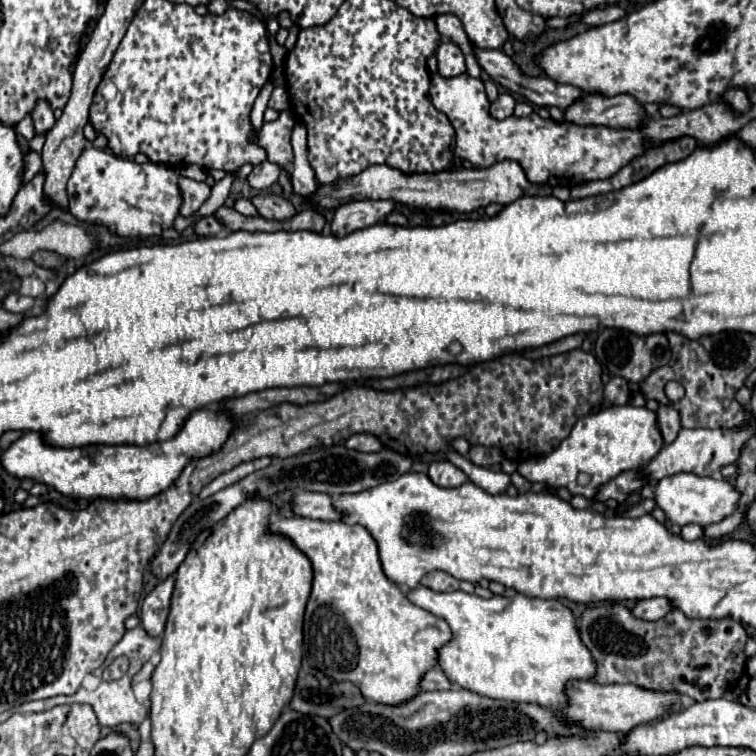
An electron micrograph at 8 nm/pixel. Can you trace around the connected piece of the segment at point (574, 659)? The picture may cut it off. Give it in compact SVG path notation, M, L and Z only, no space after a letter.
M418 586L406 594L406 598L428 610L434 616L440 616L448 622L452 630L452 640L438 648L438 666L444 676L470 692L496 698L496 700L512 700L512 702L534 702L544 708L564 708L566 694L564 684L572 678L590 680L596 672L596 664L592 664L592 656L584 644L580 644L580 634L576 632L576 620L570 608L560 604L558 600L542 600L528 598L524 594L516 594L514 598L494 596L480 598L468 592L434 592L426 586Z

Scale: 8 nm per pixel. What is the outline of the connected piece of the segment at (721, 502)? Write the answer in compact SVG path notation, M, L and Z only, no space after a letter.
M680 472L674 476L662 478L662 480L658 480L658 484L654 488L656 506L660 506L666 514L666 518L678 526L686 526L692 522L700 524L700 526L708 526L708 524L720 522L722 518L726 518L734 512L738 498L740 498L740 494L728 480L712 478L712 476L696 476L692 472Z

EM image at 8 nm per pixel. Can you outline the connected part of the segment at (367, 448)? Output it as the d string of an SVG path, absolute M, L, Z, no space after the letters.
M352 434L346 440L346 446L354 448L354 450L360 450L360 452L378 452L382 448L380 440L372 434Z

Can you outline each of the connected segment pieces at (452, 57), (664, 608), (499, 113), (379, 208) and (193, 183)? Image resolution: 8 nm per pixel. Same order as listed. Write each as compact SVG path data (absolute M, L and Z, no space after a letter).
M442 42L438 46L438 72L440 76L448 78L448 76L458 76L466 72L466 64L464 64L464 54L458 48L458 44L454 42Z
M648 598L648 600L640 600L632 612L642 620L660 620L670 610L674 610L674 606L668 598Z
M504 92L504 94L498 96L496 102L492 102L492 106L490 106L490 114L492 114L494 118L502 120L502 118L508 118L508 116L514 114L514 106L516 106L514 96L508 94L508 92Z
M360 200L342 204L340 210L334 212L334 220L330 224L332 234L348 236L356 230L384 222L392 210L394 210L392 200Z
M180 176L178 188L182 194L182 206L180 206L182 216L190 216L206 202L206 182L198 182L198 180L190 180L190 178Z

